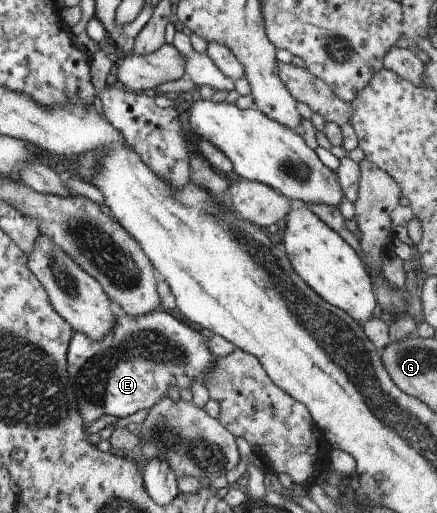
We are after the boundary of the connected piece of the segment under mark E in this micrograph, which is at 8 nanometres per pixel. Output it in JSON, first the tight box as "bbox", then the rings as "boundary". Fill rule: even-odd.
{"bbox":[67,308,216,424],"boundary":[[[163,308],[141,316],[129,316],[118,309],[116,311],[115,326],[109,328],[99,340],[89,340],[85,334],[73,331],[67,347],[67,376],[72,383],[77,412],[81,420],[88,424],[99,416],[125,418],[141,408],[155,406],[161,402],[161,398],[174,395],[179,388],[189,390],[192,382],[205,378],[205,372],[209,372],[216,357],[209,352],[199,332]]]}

